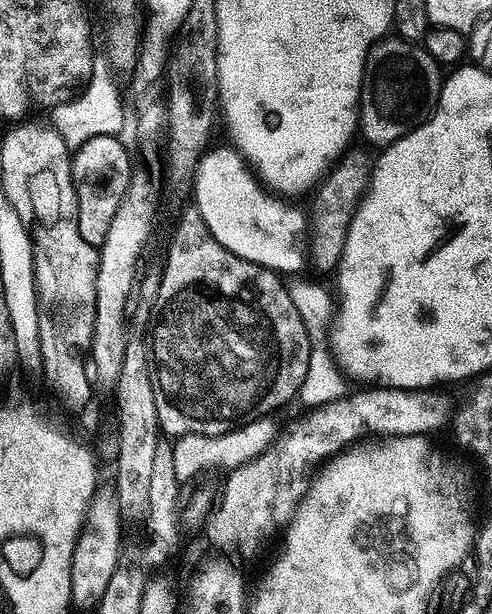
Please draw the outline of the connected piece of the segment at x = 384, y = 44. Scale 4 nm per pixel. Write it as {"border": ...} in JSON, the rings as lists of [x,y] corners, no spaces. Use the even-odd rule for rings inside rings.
{"border":[[[396,35],[376,41],[365,57],[365,74],[361,80],[360,136],[365,136],[376,147],[398,141],[429,116],[441,93],[442,80],[442,70],[420,44],[403,41]]]}

